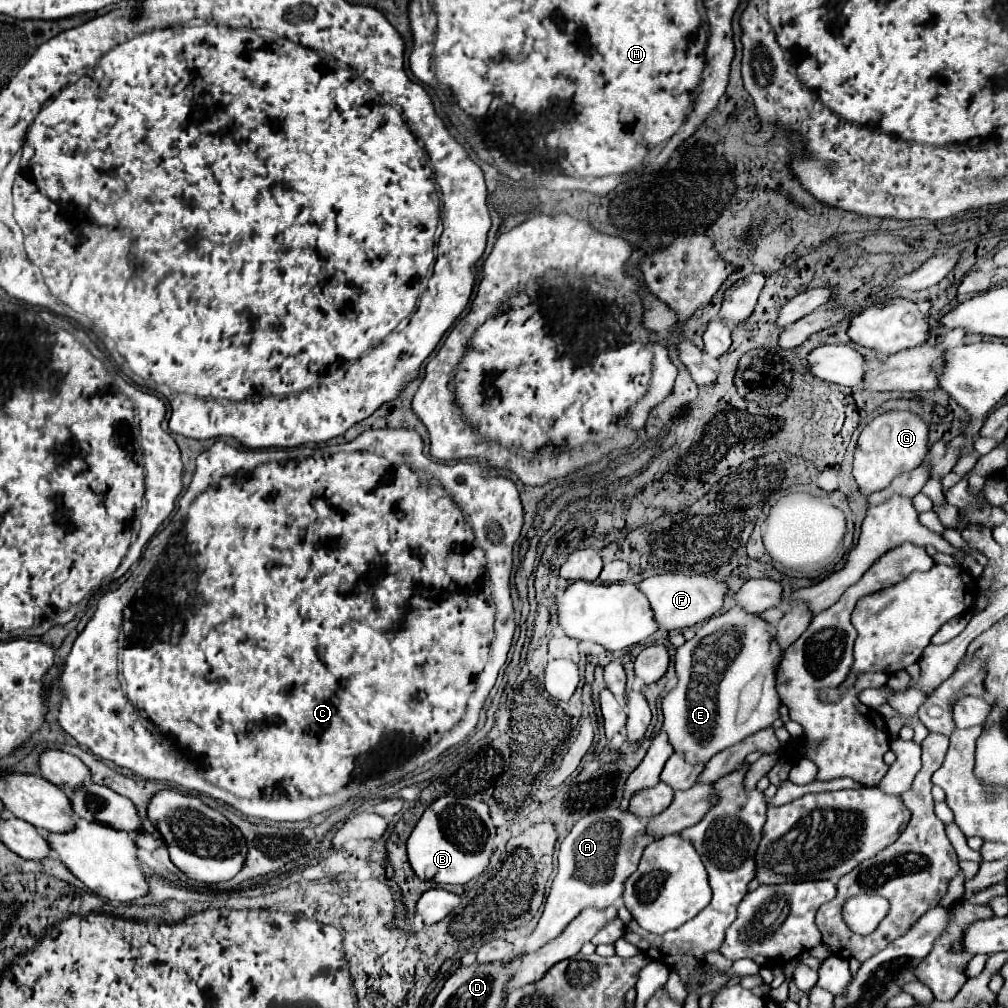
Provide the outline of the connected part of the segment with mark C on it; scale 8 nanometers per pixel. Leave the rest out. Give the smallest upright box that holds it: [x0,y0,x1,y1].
[59,429,523,821]

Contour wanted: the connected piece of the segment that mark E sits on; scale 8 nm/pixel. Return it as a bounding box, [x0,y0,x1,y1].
[661,607,781,763]

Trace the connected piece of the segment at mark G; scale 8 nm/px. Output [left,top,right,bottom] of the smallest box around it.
[853,411,927,495]

